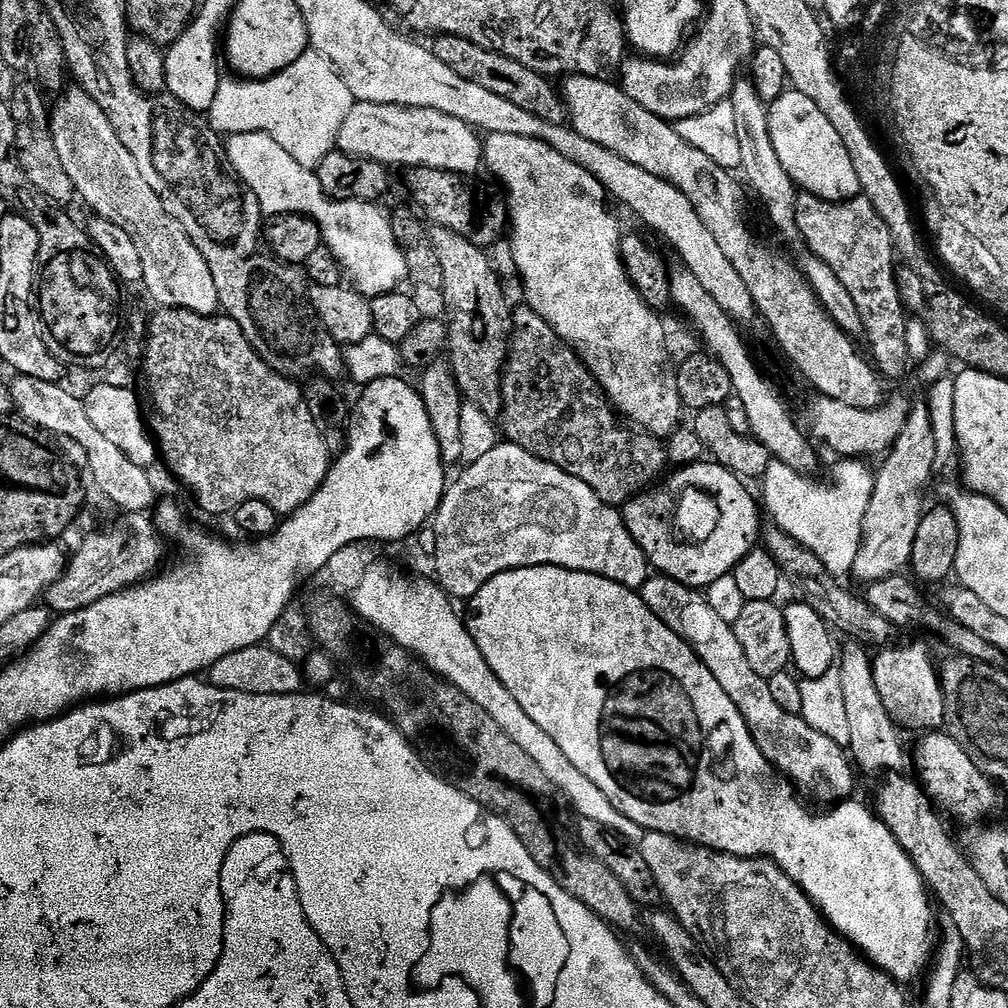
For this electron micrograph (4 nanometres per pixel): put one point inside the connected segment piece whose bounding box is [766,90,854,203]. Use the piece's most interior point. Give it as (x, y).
(813, 172)

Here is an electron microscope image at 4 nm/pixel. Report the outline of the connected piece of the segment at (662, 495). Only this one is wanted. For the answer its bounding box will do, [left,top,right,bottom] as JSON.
[622,463,762,590]

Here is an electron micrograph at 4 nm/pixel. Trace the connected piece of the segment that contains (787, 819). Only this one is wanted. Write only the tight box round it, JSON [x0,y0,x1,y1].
[466,566,934,986]

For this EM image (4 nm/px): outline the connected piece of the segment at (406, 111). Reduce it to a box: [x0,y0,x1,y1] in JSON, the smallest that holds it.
[336,102,482,178]

